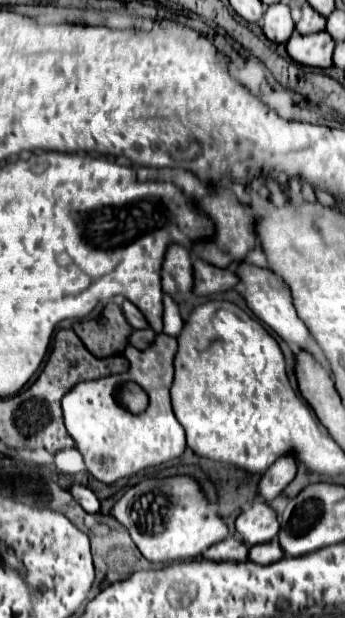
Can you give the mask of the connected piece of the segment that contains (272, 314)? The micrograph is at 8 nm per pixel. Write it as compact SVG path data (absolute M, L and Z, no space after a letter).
M246 262L246 266L238 266L238 276L242 278L242 284L246 286L246 302L250 306L250 310L264 322L268 324L284 342L288 342L292 348L296 350L308 350L310 352L310 332L306 328L306 324L298 318L294 302L292 302L292 294L288 284L274 272L266 270L266 268L258 268Z

